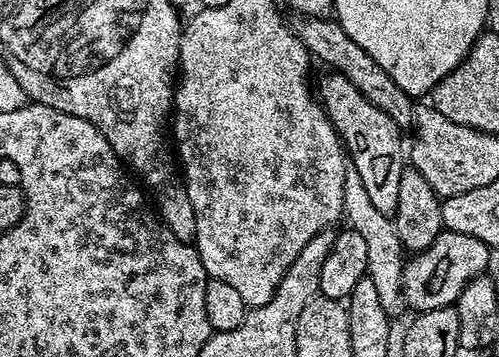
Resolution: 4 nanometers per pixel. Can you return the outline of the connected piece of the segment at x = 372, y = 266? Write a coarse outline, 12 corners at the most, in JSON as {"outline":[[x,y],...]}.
{"outline":[[346,166],[343,219],[367,244],[366,276],[390,317],[407,311],[407,252]]}

